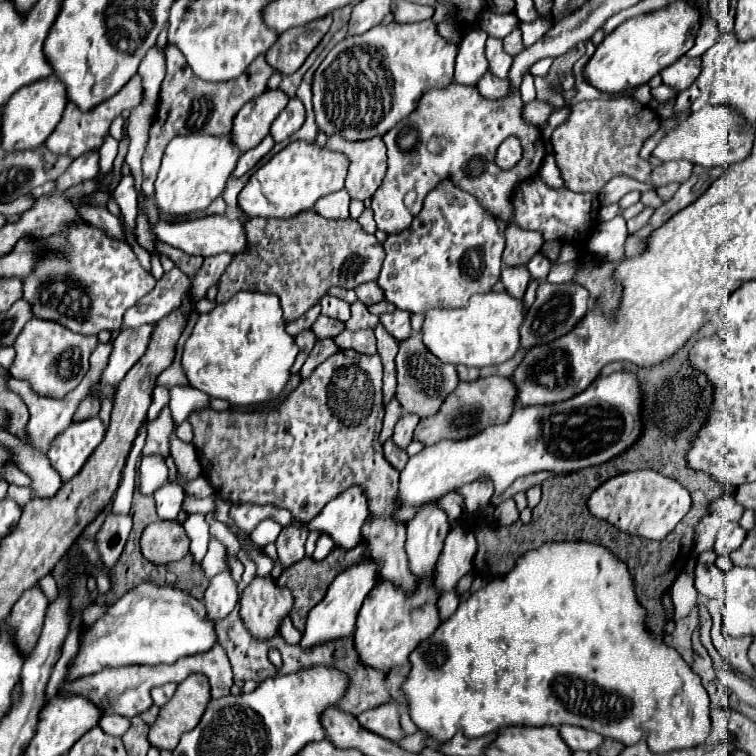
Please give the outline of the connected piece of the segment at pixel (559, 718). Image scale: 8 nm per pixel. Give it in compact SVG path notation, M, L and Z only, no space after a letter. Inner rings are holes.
M543 544L533 552L525 552L515 564L515 568L503 576L503 580L493 580L485 588L471 594L465 602L459 604L457 612L439 624L433 636L421 642L409 656L411 672L403 690L407 694L407 702L411 708L411 720L421 728L427 730L435 740L445 742L453 738L457 732L465 734L467 738L479 738L497 732L503 726L511 724L525 724L525 726L559 726L559 724L573 724L587 730L599 732L603 738L615 738L627 746L637 744L641 740L647 742L649 750L655 754L667 754L673 750L685 750L699 746L707 740L711 732L709 720L709 694L701 684L701 678L691 670L691 666L683 660L683 656L667 646L663 640L655 638L645 628L647 612L637 604L637 592L633 592L633 576L629 576L629 568L621 564L601 548L601 544Z

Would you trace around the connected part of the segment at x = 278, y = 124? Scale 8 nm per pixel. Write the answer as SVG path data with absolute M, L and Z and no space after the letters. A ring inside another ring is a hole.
M295 96L289 100L285 110L275 118L275 122L271 126L271 136L275 138L275 142L287 140L289 136L293 136L301 128L303 122L305 122L305 106Z

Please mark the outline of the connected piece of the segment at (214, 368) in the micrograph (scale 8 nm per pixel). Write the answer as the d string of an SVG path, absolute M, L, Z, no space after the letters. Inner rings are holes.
M237 292L229 302L217 304L209 314L201 314L183 350L183 368L191 386L213 398L227 400L231 406L253 408L279 400L291 378L291 366L297 356L297 344L285 330L285 320L277 296L261 292Z

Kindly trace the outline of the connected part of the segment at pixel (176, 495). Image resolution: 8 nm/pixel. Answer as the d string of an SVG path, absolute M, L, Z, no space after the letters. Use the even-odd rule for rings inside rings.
M165 484L155 492L155 502L157 502L157 514L161 520L173 520L181 512L183 504L183 490L179 484Z

